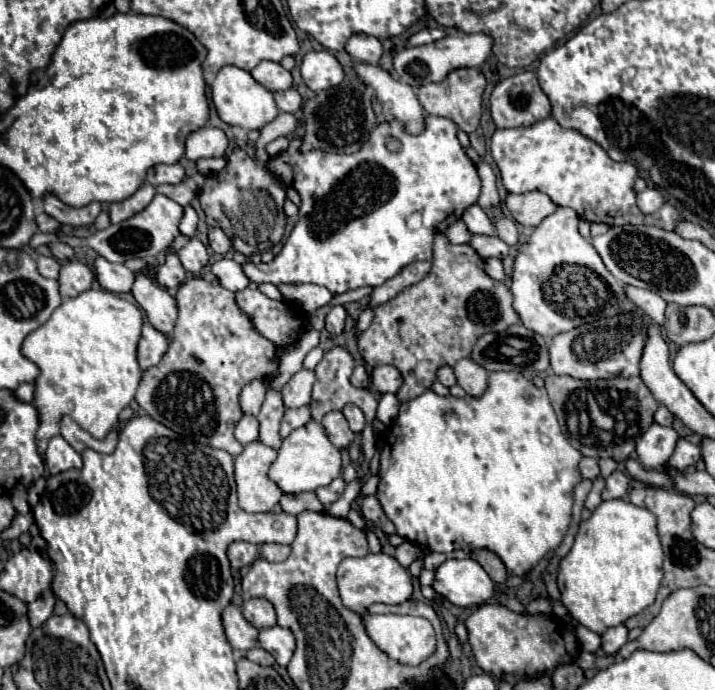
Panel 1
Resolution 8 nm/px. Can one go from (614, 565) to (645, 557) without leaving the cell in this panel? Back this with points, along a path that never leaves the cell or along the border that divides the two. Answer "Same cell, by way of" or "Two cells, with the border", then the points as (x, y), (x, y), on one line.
Same cell, by way of (626, 561)

